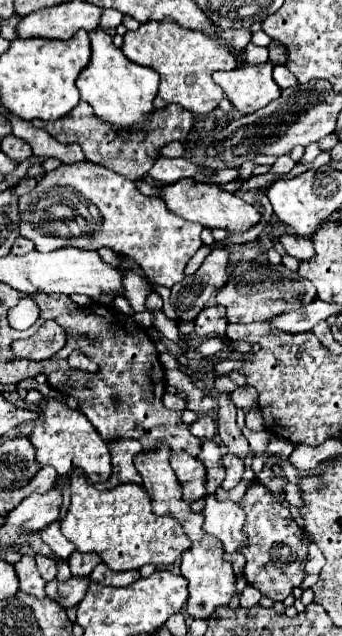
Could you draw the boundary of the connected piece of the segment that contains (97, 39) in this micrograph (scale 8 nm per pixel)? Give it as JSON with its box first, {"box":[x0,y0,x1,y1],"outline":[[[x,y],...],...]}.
{"box":[77,30,159,128],"outline":[[[91,30],[91,62],[77,78],[81,100],[89,102],[95,114],[119,128],[127,128],[145,122],[153,110],[153,98],[159,88],[159,74],[147,66],[139,66],[125,58],[125,54],[113,44],[111,36],[103,30]]]}

